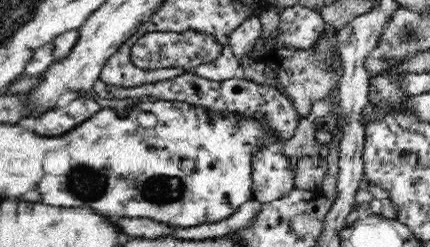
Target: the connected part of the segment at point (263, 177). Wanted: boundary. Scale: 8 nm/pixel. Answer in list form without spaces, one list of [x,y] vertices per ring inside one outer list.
[[[262,147],[253,154],[251,161],[252,200],[263,205],[286,197],[295,188],[294,159]]]

